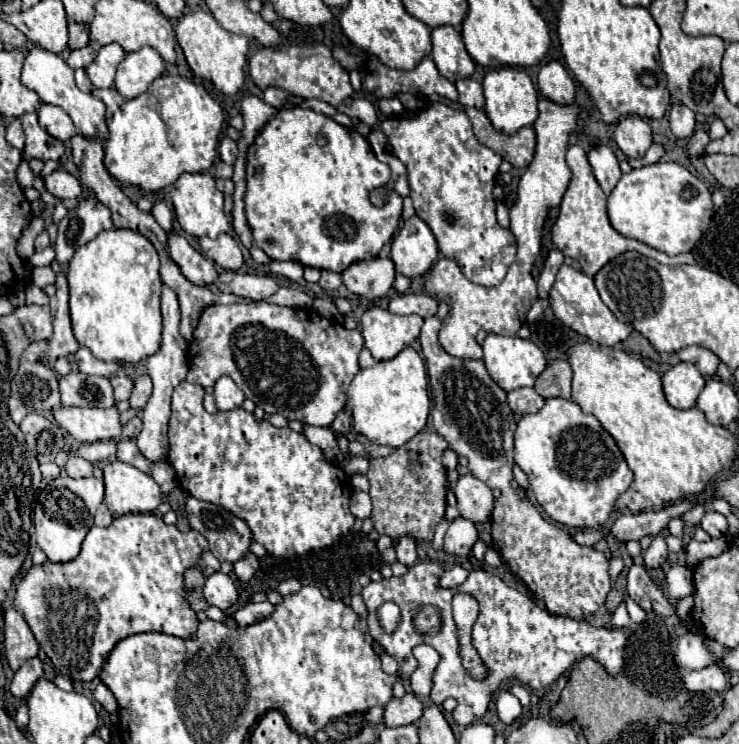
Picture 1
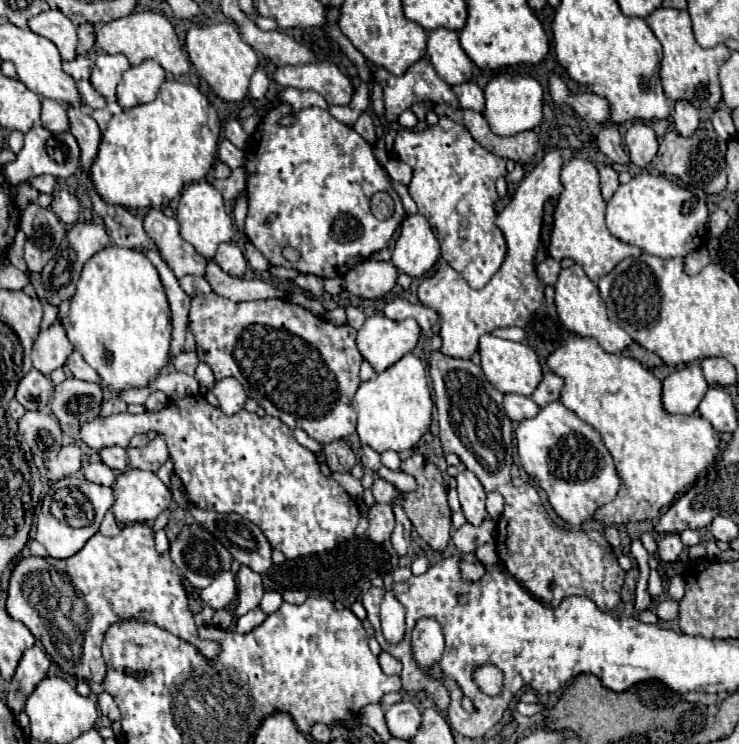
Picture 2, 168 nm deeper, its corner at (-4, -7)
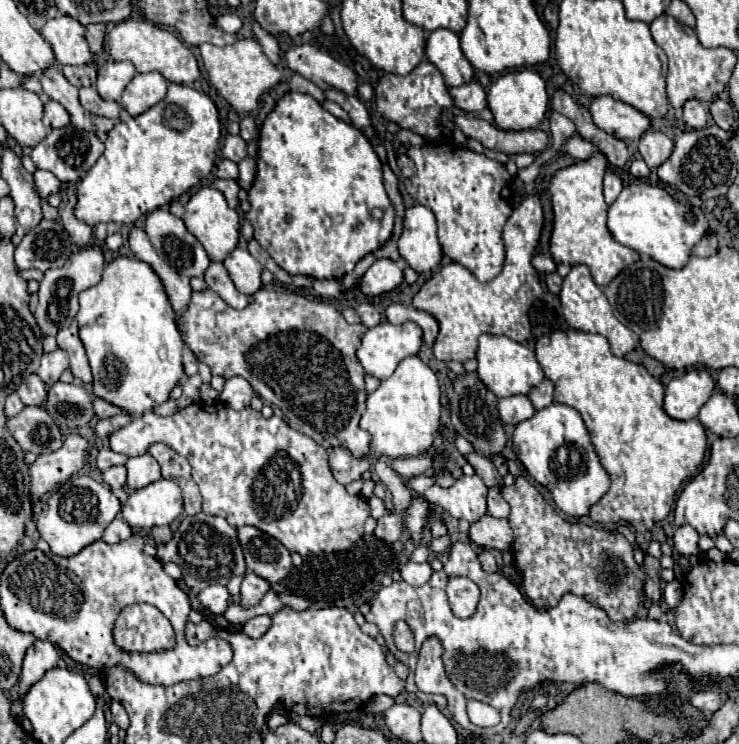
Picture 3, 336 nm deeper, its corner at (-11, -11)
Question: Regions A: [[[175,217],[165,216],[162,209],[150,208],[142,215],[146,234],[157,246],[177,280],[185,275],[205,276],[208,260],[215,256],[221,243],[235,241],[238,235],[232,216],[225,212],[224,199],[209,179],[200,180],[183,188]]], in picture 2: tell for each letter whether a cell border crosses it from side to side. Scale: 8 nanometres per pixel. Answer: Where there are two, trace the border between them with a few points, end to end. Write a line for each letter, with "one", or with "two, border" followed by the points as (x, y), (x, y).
A: two, border (175, 217), (179, 225), (179, 234), (208, 259)

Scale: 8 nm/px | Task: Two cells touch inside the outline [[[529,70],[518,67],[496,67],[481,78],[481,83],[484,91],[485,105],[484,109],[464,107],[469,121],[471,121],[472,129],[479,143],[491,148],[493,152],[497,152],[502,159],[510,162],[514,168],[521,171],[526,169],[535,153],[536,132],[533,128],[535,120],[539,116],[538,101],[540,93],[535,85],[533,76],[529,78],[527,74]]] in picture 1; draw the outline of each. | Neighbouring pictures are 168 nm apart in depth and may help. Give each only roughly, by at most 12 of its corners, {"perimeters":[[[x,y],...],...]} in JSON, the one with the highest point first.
{"perimeters":[[[496,67],[481,78],[484,112],[511,136],[533,127],[540,93],[529,70]],[[464,107],[479,143],[514,168],[535,153],[531,126],[513,135],[493,128],[484,109]]]}

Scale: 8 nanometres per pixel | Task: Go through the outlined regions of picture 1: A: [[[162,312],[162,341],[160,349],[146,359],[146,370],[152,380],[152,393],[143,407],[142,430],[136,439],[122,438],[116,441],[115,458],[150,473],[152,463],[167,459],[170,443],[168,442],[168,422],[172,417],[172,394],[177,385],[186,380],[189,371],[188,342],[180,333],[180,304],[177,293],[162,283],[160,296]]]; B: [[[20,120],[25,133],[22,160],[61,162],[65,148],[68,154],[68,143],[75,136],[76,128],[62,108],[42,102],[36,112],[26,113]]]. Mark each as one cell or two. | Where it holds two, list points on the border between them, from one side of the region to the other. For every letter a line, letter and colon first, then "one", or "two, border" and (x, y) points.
A: two, border (136, 439), (138, 451), (151, 463)
B: two, border (36, 112), (38, 123), (46, 131), (68, 142)

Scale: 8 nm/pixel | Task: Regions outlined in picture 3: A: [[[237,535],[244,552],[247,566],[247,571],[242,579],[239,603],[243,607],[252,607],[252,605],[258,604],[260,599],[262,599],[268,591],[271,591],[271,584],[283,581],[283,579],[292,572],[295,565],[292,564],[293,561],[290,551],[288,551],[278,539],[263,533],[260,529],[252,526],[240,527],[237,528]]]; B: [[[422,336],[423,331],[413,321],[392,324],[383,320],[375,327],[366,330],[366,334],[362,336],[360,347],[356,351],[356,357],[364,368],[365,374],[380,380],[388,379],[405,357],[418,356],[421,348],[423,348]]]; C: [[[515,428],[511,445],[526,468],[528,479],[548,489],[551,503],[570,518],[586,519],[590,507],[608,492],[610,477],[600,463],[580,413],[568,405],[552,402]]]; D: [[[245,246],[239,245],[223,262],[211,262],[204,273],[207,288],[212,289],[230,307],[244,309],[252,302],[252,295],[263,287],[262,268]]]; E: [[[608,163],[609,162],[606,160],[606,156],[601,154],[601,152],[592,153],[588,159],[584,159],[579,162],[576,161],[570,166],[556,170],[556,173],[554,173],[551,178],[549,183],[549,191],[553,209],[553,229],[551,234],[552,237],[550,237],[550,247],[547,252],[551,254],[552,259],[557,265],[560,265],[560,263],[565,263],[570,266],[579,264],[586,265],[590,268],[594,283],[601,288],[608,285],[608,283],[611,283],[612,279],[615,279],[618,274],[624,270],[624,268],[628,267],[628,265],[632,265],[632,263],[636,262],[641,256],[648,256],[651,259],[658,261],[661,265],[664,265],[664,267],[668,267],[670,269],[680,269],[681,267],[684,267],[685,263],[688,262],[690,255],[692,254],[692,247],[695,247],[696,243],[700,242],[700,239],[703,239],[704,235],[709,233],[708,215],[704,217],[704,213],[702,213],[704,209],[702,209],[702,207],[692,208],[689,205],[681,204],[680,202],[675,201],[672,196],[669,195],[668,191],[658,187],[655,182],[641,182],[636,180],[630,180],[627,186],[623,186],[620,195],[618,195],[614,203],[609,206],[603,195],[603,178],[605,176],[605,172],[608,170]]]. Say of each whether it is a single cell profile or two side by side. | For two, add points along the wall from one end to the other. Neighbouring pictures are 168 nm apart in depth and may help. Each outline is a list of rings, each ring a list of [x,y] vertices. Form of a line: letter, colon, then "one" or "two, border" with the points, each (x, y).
A: two, border (247, 570), (251, 570), (271, 583)
B: one
C: one
D: two, border (223, 262), (235, 288), (239, 292), (251, 296)
E: two, border (609, 206), (606, 212), (606, 226), (609, 232), (621, 244), (632, 248), (640, 256)

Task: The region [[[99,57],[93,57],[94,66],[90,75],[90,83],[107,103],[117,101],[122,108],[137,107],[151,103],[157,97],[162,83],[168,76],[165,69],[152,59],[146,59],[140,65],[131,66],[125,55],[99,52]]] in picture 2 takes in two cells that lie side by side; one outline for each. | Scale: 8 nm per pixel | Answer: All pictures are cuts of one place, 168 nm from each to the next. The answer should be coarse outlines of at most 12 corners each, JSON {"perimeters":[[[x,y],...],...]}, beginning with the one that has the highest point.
{"perimeters":[[[99,52],[90,83],[107,103],[132,66],[125,55]],[[152,59],[125,71],[122,108],[151,103],[168,78]]]}

